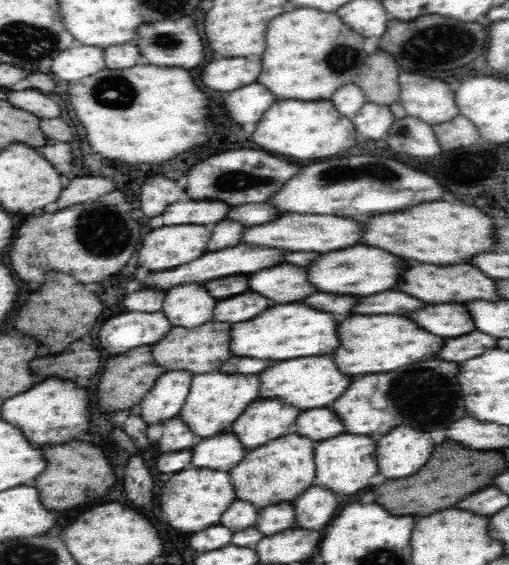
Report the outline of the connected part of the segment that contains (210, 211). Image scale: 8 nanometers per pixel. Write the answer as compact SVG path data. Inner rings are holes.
M179 201L175 205L169 205L161 217L165 226L173 225L189 225L189 223L197 223L197 225L205 225L205 223L219 223L225 220L229 213L229 205L225 205L225 201Z

